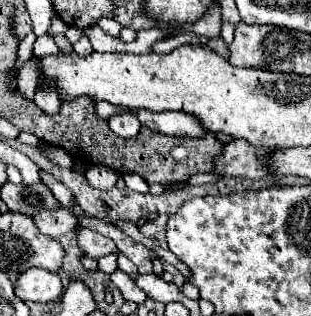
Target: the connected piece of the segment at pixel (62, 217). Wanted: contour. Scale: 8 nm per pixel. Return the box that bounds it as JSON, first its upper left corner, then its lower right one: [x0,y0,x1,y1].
[33,207,77,237]

